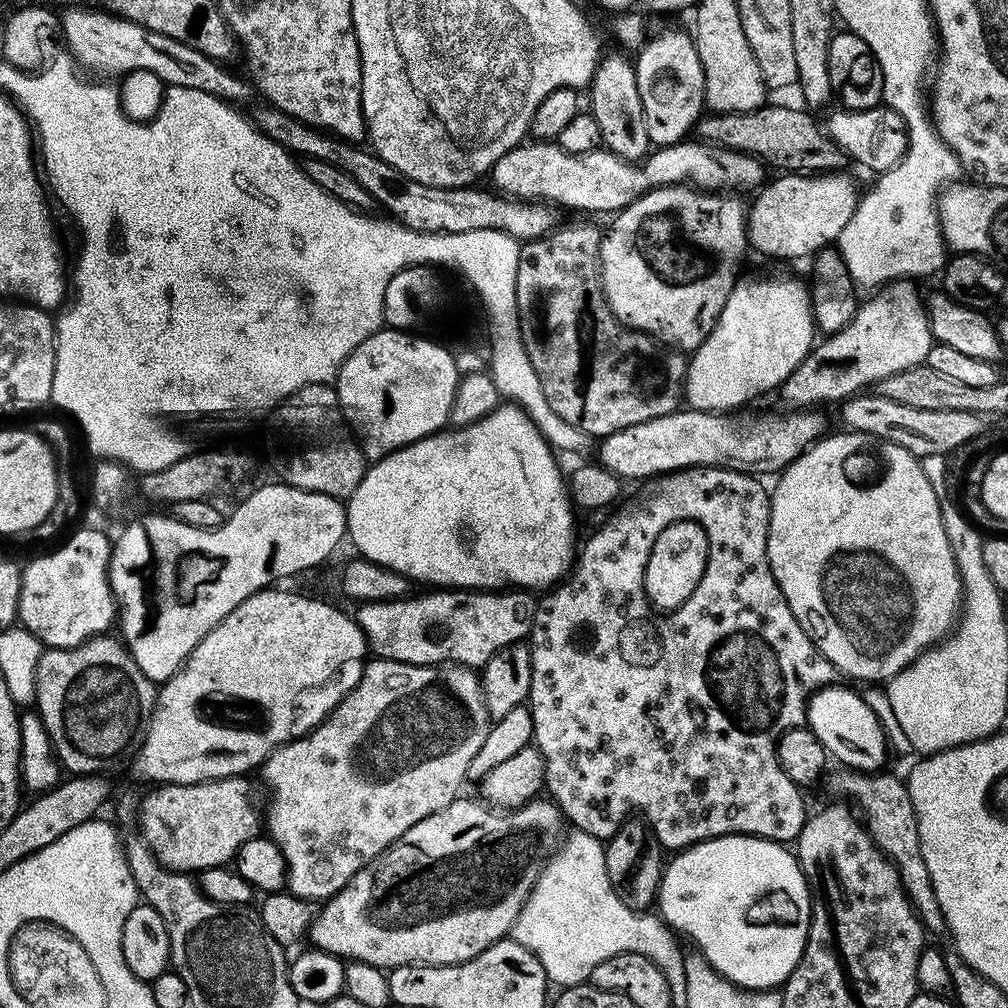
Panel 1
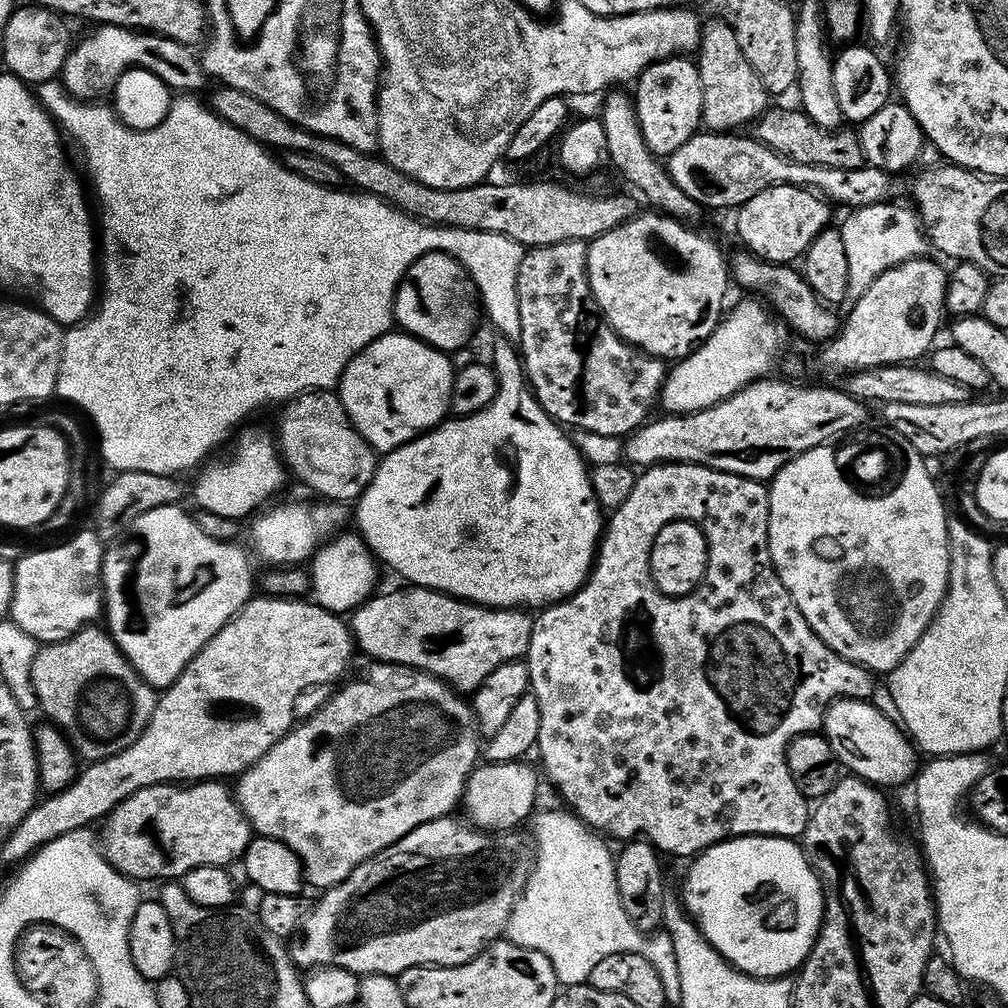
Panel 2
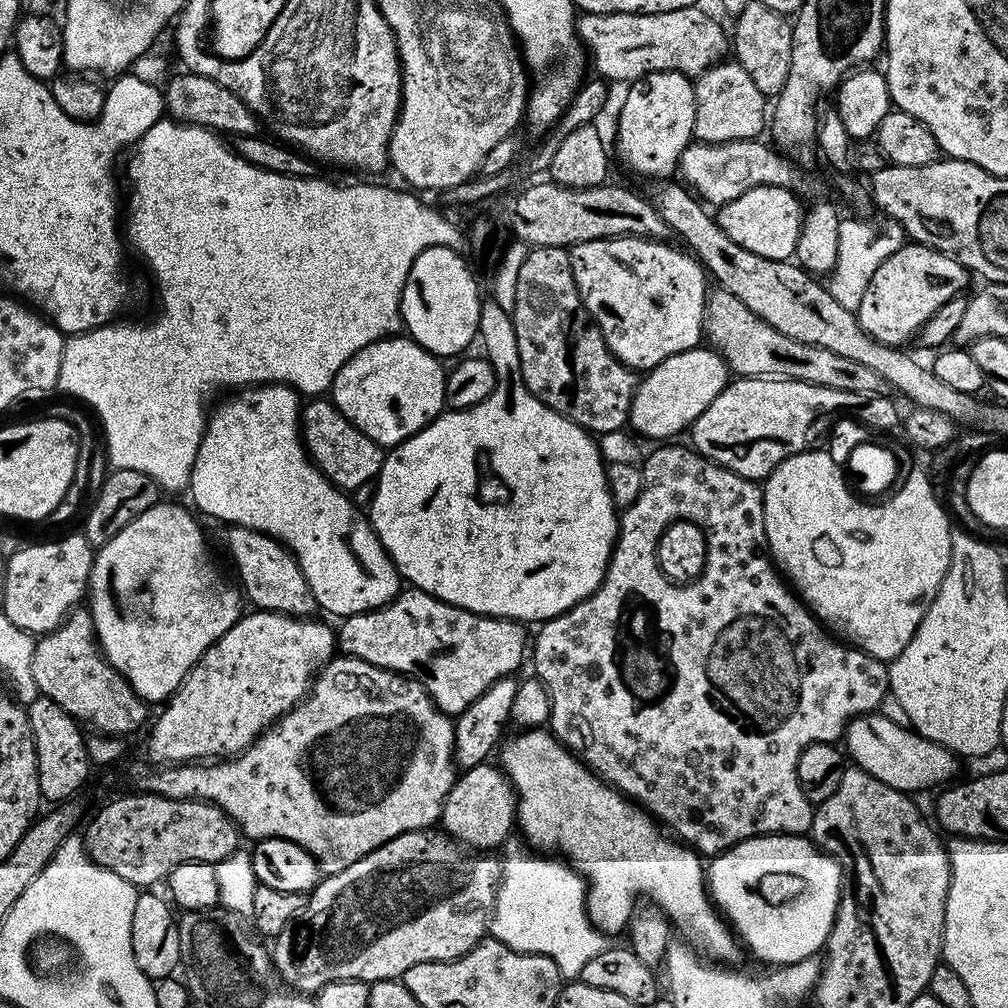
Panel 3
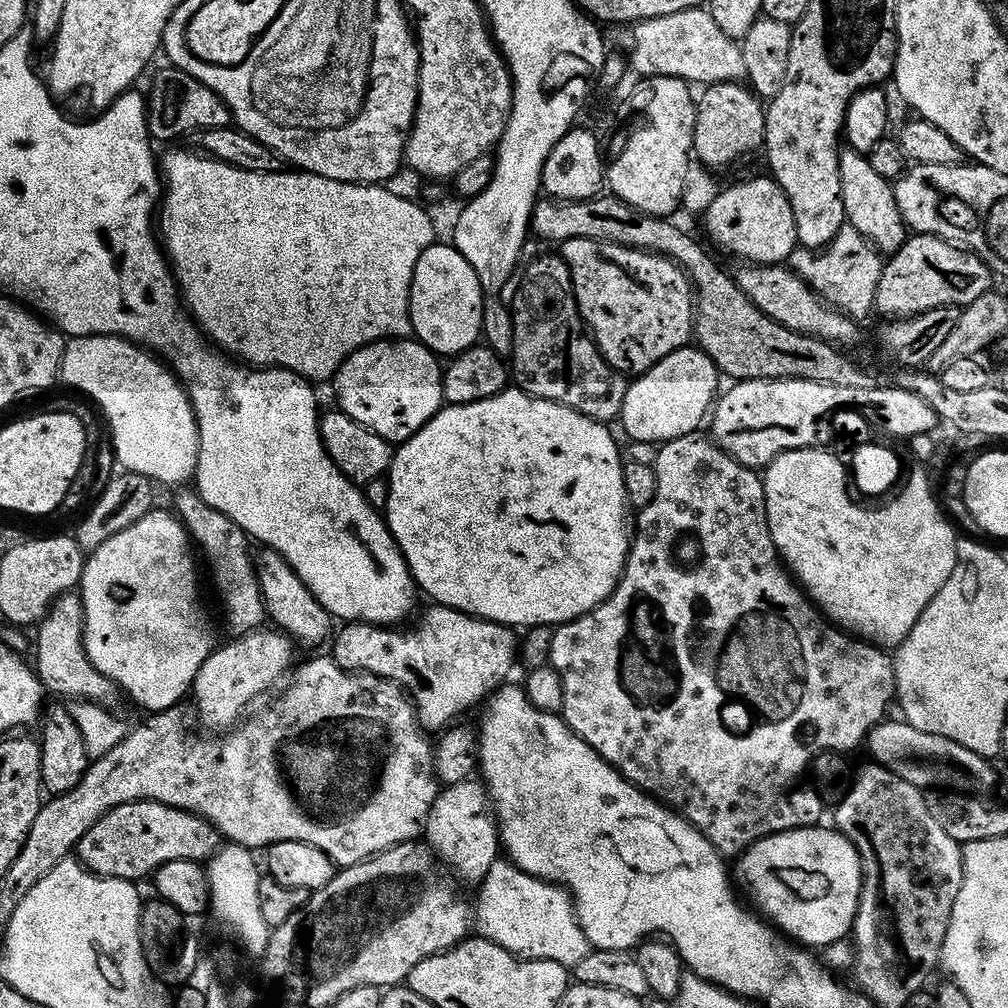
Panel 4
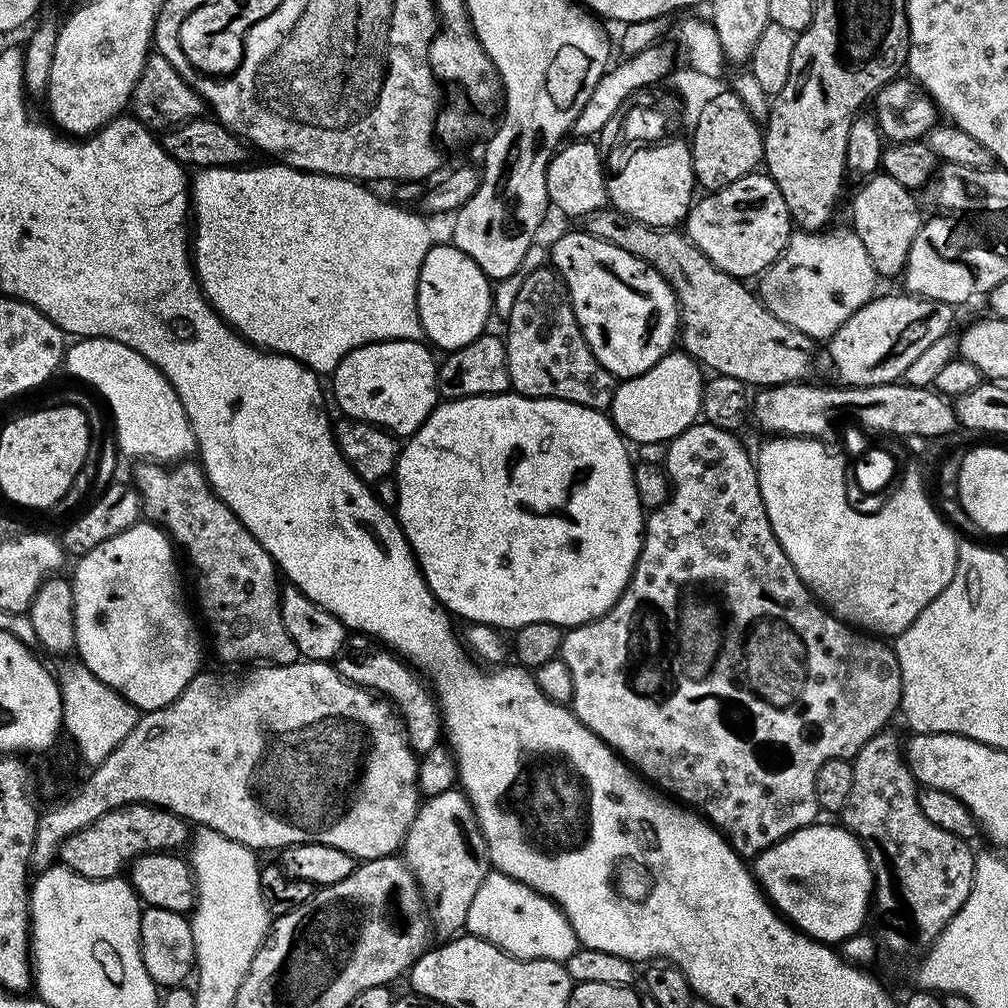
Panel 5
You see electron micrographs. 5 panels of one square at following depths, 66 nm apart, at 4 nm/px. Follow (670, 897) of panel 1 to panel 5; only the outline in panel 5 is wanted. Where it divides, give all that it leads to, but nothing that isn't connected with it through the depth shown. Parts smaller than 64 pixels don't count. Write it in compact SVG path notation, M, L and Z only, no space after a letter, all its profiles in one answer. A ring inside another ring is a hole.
M817 822L807 828L790 834L778 841L754 860L754 875L765 896L772 901L772 907L792 925L805 932L814 940L829 946L839 945L840 941L857 935L870 912L870 901L874 896L872 868L860 841L843 826Z

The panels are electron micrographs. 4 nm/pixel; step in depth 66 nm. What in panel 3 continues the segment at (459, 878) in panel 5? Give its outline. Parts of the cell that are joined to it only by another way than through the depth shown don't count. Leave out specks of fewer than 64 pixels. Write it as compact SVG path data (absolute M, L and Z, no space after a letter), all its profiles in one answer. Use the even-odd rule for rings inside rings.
M485 762L461 771L444 799L439 823L451 839L472 850L496 850L514 832L516 794L508 777L495 763ZM493 764L493 765L492 765Z

